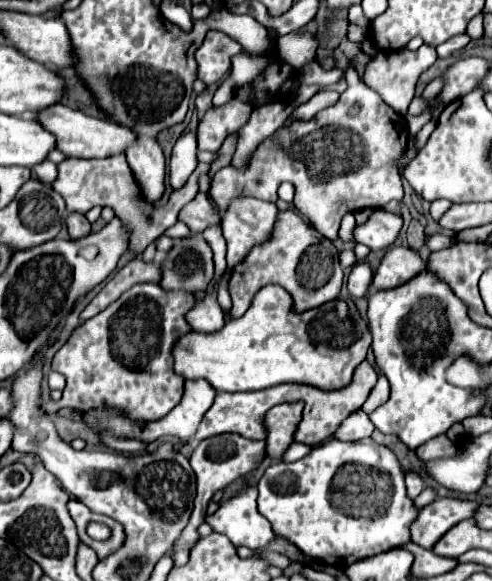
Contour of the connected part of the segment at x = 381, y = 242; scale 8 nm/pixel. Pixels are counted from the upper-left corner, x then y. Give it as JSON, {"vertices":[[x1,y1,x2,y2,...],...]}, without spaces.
{"vertices":[[377,209,365,225,357,225,355,239,357,243,367,245,371,251,385,249,397,241,401,227,403,227,401,215,389,213,385,209]]}

